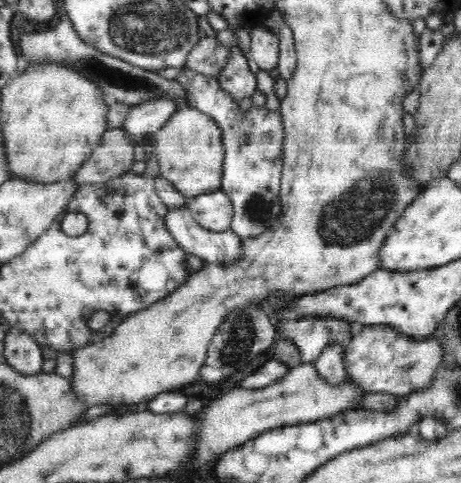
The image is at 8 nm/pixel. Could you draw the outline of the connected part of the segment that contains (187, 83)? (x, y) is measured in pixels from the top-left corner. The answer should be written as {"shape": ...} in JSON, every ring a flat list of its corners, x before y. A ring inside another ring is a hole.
{"shape":[[231,46,229,60,217,78,197,73,185,64,175,79,187,93,187,107,211,117,221,129,225,156,220,188,233,203,233,233,241,238,263,234,281,214,279,198,284,166,284,123,279,111,269,111,266,106,249,106,249,110,241,110,240,99,249,98,256,89,254,66,247,66,243,52,239,52,237,46,232,50]]}

